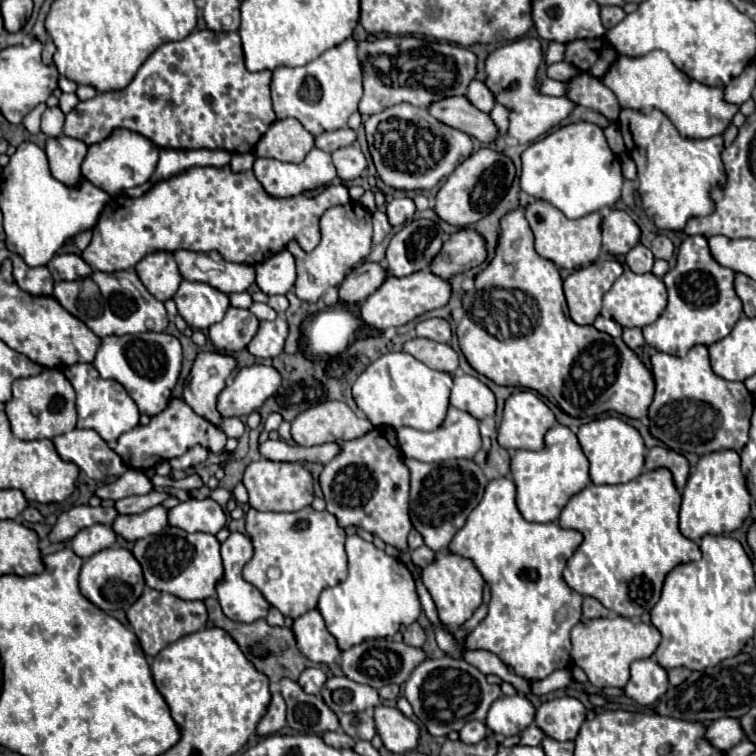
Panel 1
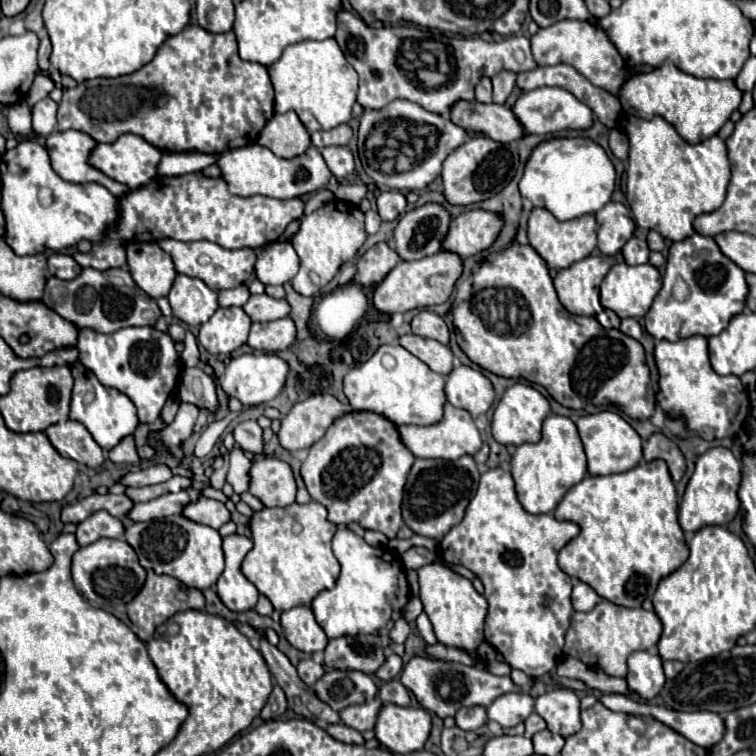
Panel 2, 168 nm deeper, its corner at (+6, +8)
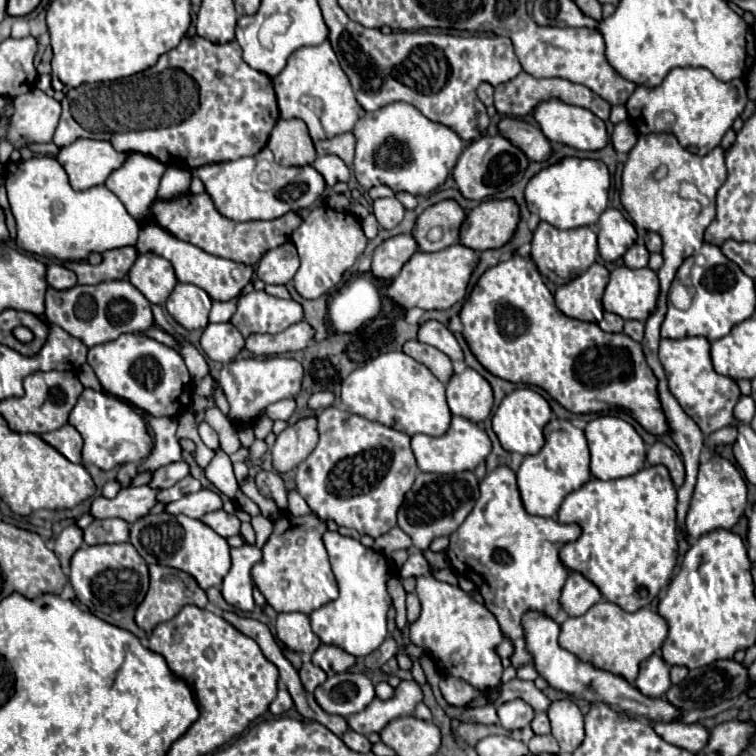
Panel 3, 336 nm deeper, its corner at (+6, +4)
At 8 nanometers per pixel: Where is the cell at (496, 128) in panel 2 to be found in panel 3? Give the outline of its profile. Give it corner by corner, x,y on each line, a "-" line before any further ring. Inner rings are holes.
503,117
497,125
499,133
519,147
531,161
543,161
551,153
551,143
543,137
537,125
525,123
517,117

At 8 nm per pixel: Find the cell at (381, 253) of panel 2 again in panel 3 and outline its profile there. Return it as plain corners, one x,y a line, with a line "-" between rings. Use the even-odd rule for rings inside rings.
397,235
397,237
383,241
373,251
371,275
375,279
395,277
415,251
417,251
417,243
413,241
413,235

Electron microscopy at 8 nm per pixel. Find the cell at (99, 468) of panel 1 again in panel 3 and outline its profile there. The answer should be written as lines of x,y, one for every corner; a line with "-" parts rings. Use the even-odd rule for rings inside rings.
63,425
61,429
49,431
41,435
43,441
47,441
51,447
55,447
63,457
67,457
71,463
81,463
81,449
83,449
83,437
81,433
71,427

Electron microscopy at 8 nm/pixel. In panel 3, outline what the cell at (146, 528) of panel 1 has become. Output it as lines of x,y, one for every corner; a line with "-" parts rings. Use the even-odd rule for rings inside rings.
201,489
197,493
189,493
185,497
181,497
179,501
171,501
165,505
165,511
171,515
187,515
193,519
201,519
205,513
209,511
217,511
221,509
221,499
215,491
209,489

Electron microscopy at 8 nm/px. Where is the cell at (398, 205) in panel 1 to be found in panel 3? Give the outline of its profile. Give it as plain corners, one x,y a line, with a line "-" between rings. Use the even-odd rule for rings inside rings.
387,197
387,199
375,199
373,203
373,213
383,229
393,229
401,223
405,207
397,197

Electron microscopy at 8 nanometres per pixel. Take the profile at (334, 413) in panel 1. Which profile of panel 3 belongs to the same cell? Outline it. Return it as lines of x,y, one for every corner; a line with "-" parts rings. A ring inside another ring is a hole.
303,417
295,425
289,425
277,435
277,441
271,449
273,467
279,473
287,473
297,467
317,445
317,417

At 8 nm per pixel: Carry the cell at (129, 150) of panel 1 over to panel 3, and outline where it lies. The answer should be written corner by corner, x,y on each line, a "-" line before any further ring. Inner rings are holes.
129,153
119,169
115,169
105,187
113,191
137,221
143,221
151,203
157,199
157,189
165,173
165,165
143,153

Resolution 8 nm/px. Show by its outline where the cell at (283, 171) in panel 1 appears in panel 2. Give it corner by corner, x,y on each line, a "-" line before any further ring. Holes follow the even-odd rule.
253,143
241,149
221,153
221,157
217,157
217,165
221,169
221,179
229,185
231,193
239,197
267,195
273,199
295,199
305,193
323,189
331,177
331,171
327,169
325,159
315,147
309,147
299,157
279,159
267,147

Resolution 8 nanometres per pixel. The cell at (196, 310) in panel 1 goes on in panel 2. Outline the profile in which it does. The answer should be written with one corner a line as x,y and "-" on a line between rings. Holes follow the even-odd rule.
177,275
167,299
171,303
173,315
191,327
203,325
219,307
217,293
201,279
187,275

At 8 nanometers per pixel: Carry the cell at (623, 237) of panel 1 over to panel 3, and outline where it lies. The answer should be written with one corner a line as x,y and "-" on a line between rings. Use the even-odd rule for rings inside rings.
609,207
605,209
605,213
597,223
597,237
599,237
599,255
603,257
603,261
617,261
635,243
637,231
623,217
621,211

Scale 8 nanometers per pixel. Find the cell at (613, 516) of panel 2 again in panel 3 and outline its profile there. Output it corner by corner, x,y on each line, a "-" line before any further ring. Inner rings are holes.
647,465
635,475
611,481
601,481
593,477
581,489
569,493
559,507
559,523
577,523
583,529
577,541
567,543
561,549
561,563
569,571
581,573
585,579
589,579
607,601
619,605
623,611
633,613
641,607
647,607
669,583
677,563
679,553
675,507
677,493
665,465

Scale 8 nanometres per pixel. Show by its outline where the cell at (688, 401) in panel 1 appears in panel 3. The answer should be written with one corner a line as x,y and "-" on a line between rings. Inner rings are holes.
683,337
677,341
661,339
659,361
669,379
669,391
683,411
699,425
703,435
711,435
713,431
735,423
733,409
741,397
739,385
731,377
715,373
709,357
709,341
705,337

